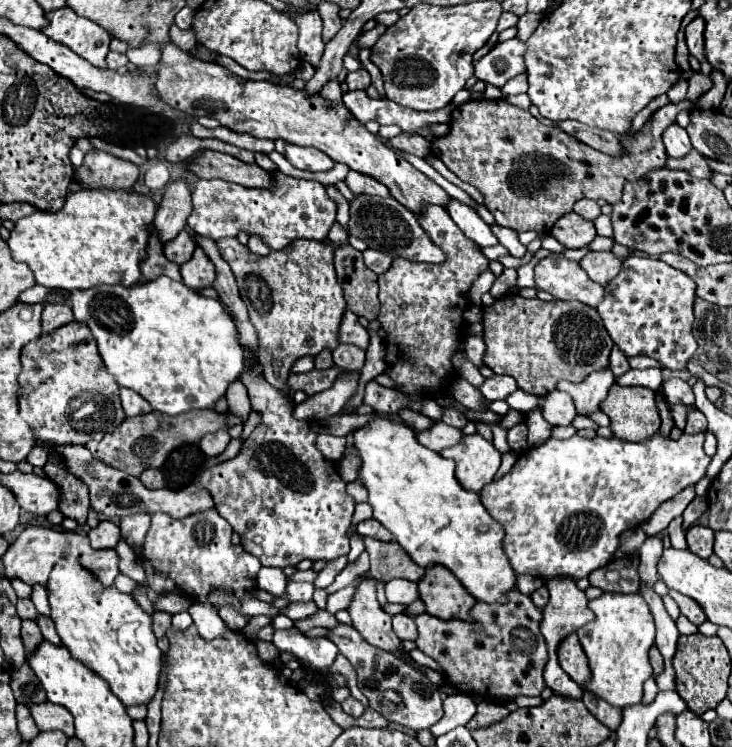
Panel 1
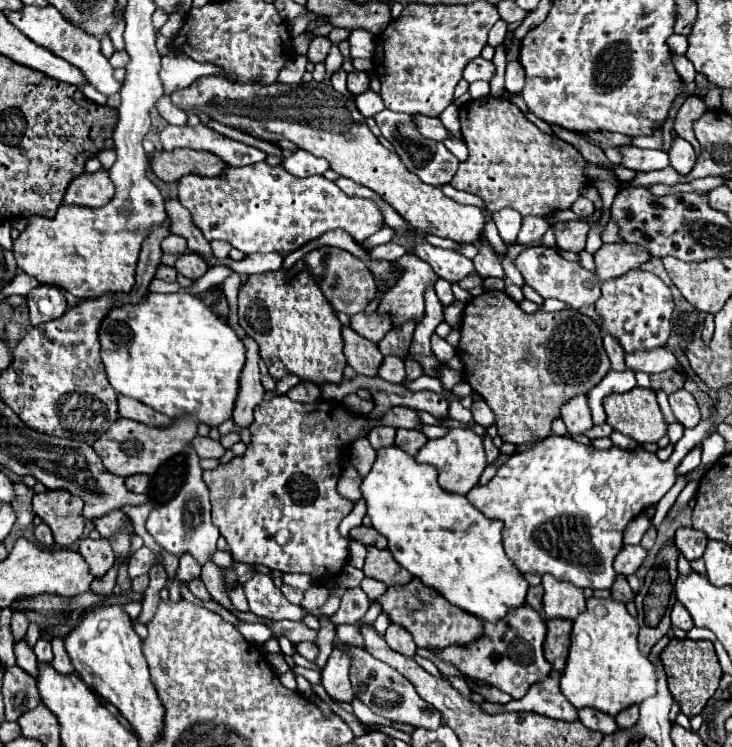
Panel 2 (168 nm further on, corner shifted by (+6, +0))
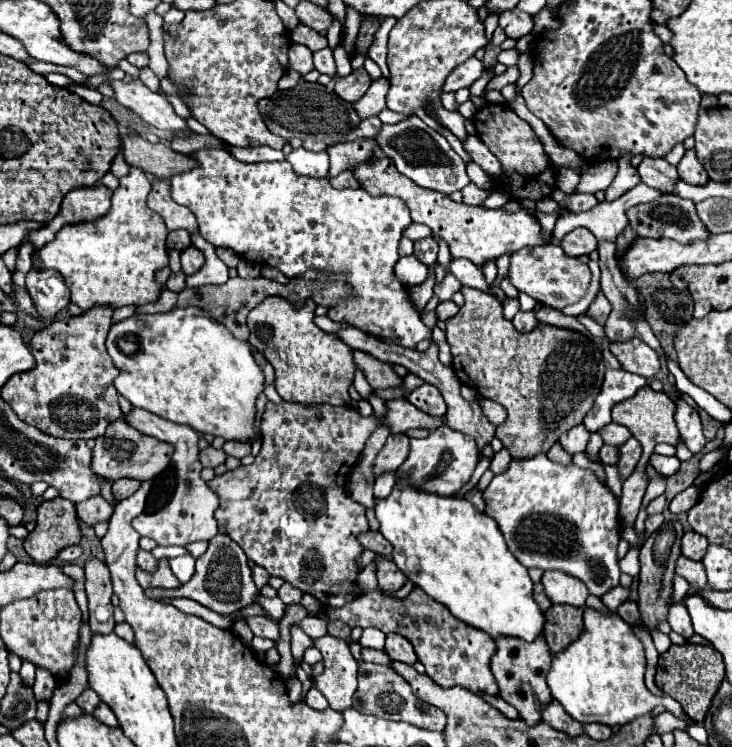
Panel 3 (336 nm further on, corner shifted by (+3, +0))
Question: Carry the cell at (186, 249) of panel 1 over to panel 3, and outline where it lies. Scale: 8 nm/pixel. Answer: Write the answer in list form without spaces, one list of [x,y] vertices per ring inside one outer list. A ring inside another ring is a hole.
[[[177,229],[177,231],[171,231],[169,237],[167,237],[167,247],[169,249],[179,249],[183,251],[187,245],[189,245],[189,233],[185,229]]]

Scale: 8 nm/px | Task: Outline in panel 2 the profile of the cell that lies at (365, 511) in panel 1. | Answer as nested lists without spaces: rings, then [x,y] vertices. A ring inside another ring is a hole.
[[[348,467],[348,469],[342,473],[340,481],[338,481],[338,493],[340,493],[342,497],[350,499],[352,503],[356,503],[356,501],[360,501],[360,497],[362,497],[362,493],[360,493],[360,483],[362,483],[362,477],[356,473],[354,467]]]

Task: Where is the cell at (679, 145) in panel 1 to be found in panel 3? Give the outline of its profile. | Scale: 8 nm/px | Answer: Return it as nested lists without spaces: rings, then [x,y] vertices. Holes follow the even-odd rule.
[[[693,149],[685,151],[685,155],[683,155],[681,163],[677,165],[677,169],[679,169],[679,177],[681,177],[685,183],[689,183],[689,185],[705,185],[705,183],[709,183],[707,171],[705,171],[703,165],[697,161]]]

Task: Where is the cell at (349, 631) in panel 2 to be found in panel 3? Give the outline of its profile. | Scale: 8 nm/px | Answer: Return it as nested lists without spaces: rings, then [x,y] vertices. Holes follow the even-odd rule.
[[[363,649],[361,651],[363,661],[371,661],[371,663],[381,663],[385,667],[391,667],[391,659],[385,651],[377,651],[377,649]]]

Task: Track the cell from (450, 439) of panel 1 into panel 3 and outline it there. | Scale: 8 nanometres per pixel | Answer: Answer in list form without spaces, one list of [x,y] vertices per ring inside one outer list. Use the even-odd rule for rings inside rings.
[[[389,435],[389,441],[385,441],[381,453],[377,453],[375,461],[373,461],[373,475],[379,477],[383,473],[395,471],[401,461],[405,461],[409,453],[409,437],[405,435]]]

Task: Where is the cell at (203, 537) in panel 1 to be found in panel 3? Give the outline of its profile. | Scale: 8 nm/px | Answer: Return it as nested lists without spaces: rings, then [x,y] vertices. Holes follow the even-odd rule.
[[[133,407],[133,411],[127,417],[129,425],[133,425],[137,431],[151,435],[163,443],[173,445],[173,469],[175,469],[175,477],[177,477],[177,491],[173,493],[171,501],[167,503],[167,507],[163,507],[161,511],[153,513],[153,515],[139,515],[133,519],[133,529],[141,535],[141,537],[149,537],[153,541],[157,541],[157,545],[187,545],[191,541],[209,541],[211,537],[217,535],[217,521],[213,517],[219,501],[217,495],[207,487],[207,483],[201,479],[201,463],[199,463],[199,433],[191,431],[187,425],[177,425],[171,421],[165,421],[153,413],[145,413],[143,409]]]

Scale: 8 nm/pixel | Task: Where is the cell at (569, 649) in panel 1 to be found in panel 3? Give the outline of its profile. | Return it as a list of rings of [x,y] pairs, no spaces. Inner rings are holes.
[[[551,605],[545,611],[543,637],[549,651],[557,655],[583,633],[583,609],[569,605]]]

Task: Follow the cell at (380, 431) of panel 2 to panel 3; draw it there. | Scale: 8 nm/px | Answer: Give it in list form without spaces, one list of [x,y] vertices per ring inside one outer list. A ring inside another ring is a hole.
[[[387,473],[385,477],[379,477],[379,479],[375,481],[375,485],[373,485],[375,499],[385,499],[385,497],[389,497],[393,485],[395,485],[395,477],[393,477],[393,473]]]

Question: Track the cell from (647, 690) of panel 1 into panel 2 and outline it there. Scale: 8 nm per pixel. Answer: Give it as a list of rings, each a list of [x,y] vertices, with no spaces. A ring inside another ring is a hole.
[[[633,705],[621,711],[615,719],[619,728],[627,729],[632,727],[639,719],[639,706]]]

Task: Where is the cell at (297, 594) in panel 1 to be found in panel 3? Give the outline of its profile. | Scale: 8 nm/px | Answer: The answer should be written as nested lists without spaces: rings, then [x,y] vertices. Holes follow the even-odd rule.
[[[283,583],[279,589],[277,589],[277,597],[285,603],[285,605],[291,605],[291,603],[299,603],[303,593],[299,589],[293,589],[293,585],[289,583]]]

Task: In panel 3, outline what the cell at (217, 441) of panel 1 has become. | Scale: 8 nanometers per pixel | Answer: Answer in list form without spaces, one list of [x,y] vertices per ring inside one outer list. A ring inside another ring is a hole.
[[[211,445],[207,447],[207,449],[203,449],[201,451],[201,463],[203,463],[203,467],[211,467],[211,469],[215,469],[217,465],[221,465],[221,463],[225,463],[225,453],[221,451],[221,449],[213,449]]]

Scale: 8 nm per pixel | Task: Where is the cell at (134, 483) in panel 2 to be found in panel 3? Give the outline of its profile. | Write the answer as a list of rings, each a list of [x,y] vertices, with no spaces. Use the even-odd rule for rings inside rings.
[[[119,479],[119,481],[113,481],[113,499],[115,501],[121,501],[121,499],[127,499],[129,495],[135,493],[135,489],[139,489],[139,481],[133,481],[133,479]]]

